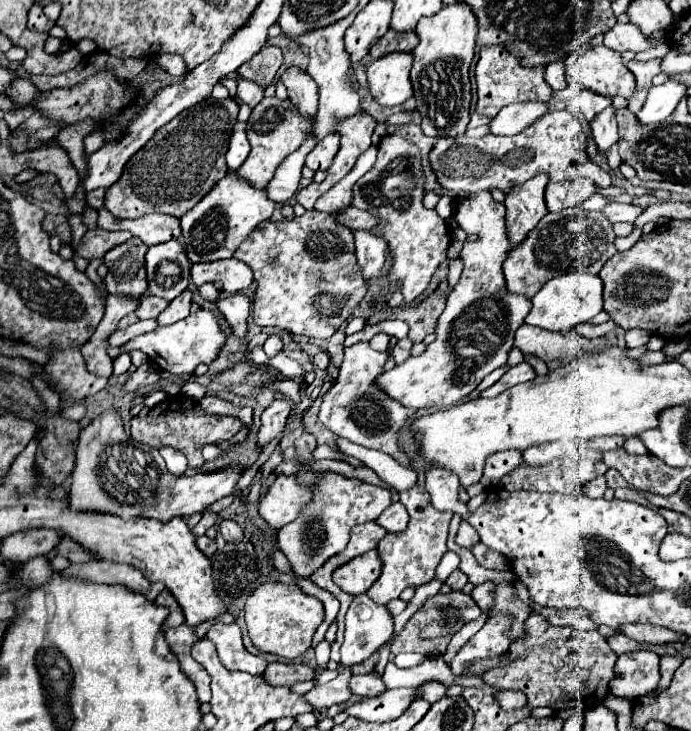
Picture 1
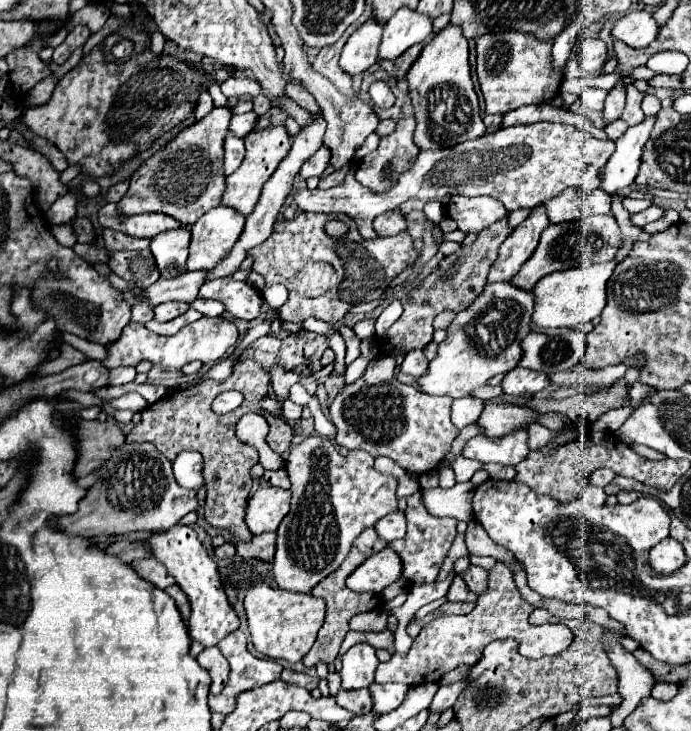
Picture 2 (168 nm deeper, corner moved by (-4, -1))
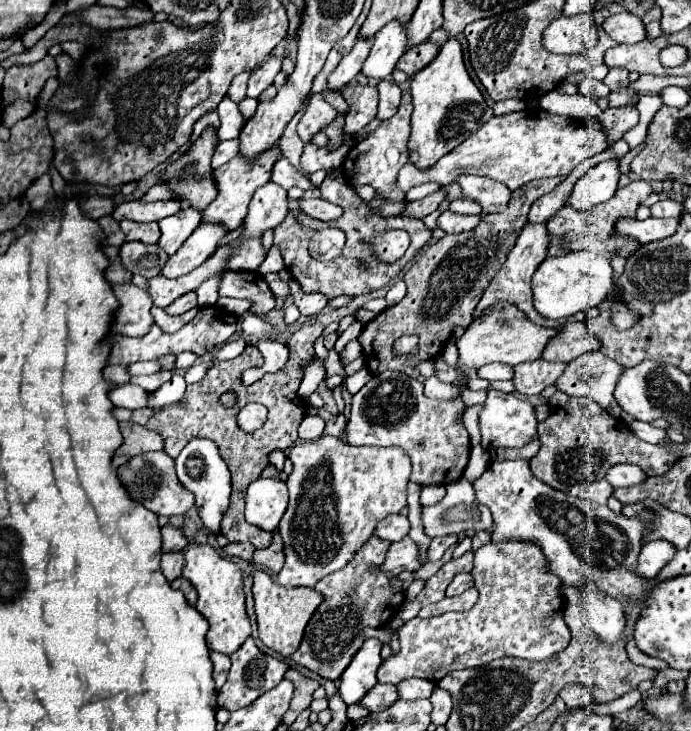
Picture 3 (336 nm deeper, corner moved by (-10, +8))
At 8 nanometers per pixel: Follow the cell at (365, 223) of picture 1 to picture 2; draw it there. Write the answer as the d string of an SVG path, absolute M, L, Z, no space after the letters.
M398 210L380 214L378 218L374 218L374 230L378 232L378 236L396 236L398 232L404 232L406 230L404 214Z

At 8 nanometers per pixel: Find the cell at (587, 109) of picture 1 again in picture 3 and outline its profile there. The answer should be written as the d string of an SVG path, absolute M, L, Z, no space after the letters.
M586 77L584 81L580 81L578 83L578 91L582 93L582 95L586 95L586 97L606 97L608 93L610 93L610 89L602 83L602 81L596 81L596 79L592 79L592 77Z

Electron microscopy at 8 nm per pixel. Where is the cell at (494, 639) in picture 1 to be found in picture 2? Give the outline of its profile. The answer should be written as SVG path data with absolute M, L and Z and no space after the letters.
M464 676L462 680L454 682L454 684L440 686L440 688L438 688L438 692L436 692L436 696L434 696L434 700L432 700L432 704L430 704L430 708L432 708L432 710L438 710L438 712L444 712L446 708L454 706L454 702L456 702L458 694L462 692L462 688L464 688L468 682L470 682L470 680L468 680L468 676Z

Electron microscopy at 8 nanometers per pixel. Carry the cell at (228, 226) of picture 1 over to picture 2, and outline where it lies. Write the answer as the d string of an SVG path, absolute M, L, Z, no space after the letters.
M216 206L208 210L196 224L190 226L190 256L188 270L212 270L226 254L230 254L234 242L238 242L242 234L242 226L246 224L246 216L238 214L238 210L230 210L230 206Z

